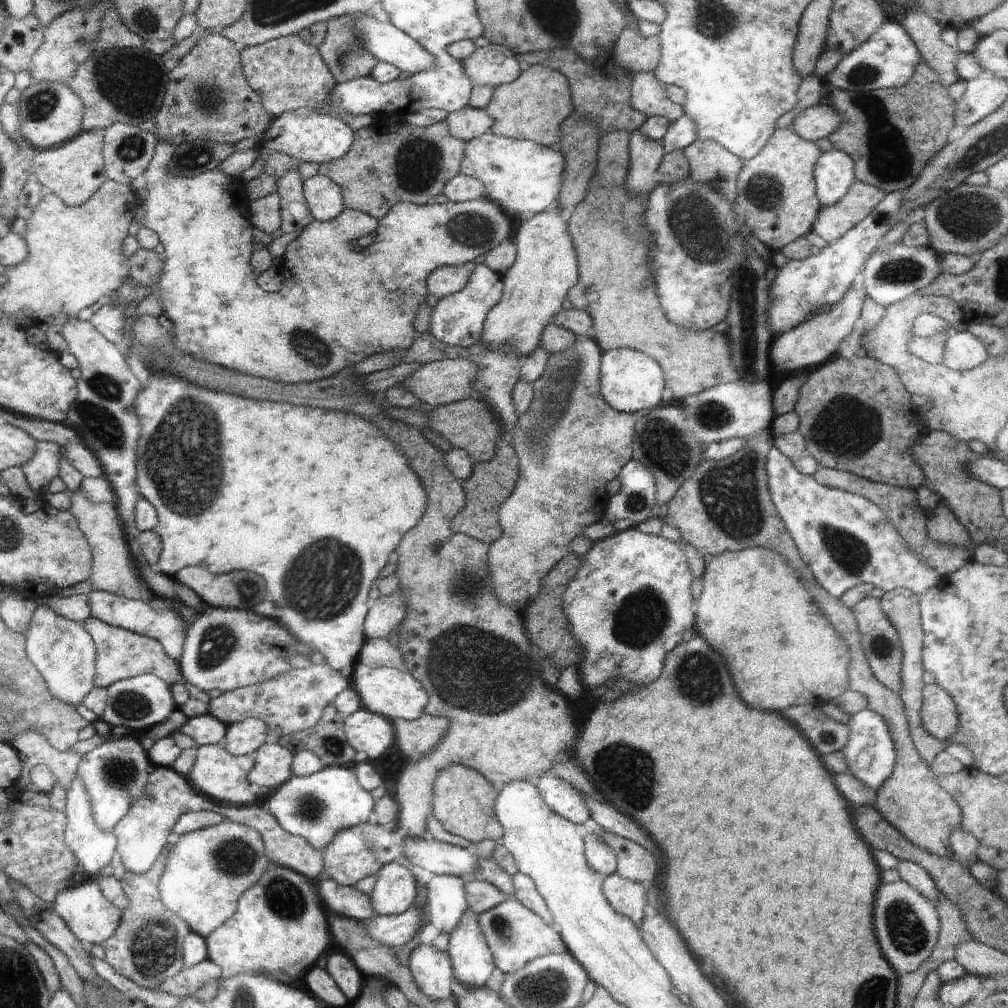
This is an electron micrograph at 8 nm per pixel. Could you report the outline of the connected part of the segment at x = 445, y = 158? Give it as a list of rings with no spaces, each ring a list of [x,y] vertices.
[[[376,118],[367,127],[353,131],[353,143],[349,153],[344,158],[322,164],[319,174],[331,178],[341,187],[346,209],[356,209],[381,219],[398,202],[411,202],[417,205],[432,202],[435,196],[443,192],[447,182],[459,174],[465,144],[465,141],[450,134],[446,121],[428,128],[418,128],[398,120],[386,125]]]

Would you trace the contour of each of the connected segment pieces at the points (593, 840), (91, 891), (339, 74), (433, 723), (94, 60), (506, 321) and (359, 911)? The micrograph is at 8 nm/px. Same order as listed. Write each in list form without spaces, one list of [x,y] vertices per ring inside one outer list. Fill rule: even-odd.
[[[596,830],[588,832],[583,837],[583,841],[588,864],[593,869],[596,869],[606,877],[617,872],[616,851],[605,843],[604,838],[600,837],[600,834],[596,834]]]
[[[89,877],[75,885],[68,884],[61,891],[58,891],[51,907],[68,925],[72,934],[86,947],[100,945],[104,941],[108,941],[116,934],[122,920],[122,911],[119,907],[115,903],[111,903],[103,894],[99,883]]]
[[[344,15],[326,22],[327,31],[324,42],[317,46],[324,64],[330,69],[337,83],[370,76],[372,69],[378,62],[377,58],[367,51],[367,48],[361,44],[353,32],[353,23],[357,18],[358,16],[354,15]]]
[[[426,712],[413,721],[395,718],[391,722],[395,729],[395,743],[414,763],[429,755],[442,742],[451,725],[447,718]]]
[[[143,46],[93,52],[68,83],[84,101],[84,130],[102,131],[114,123],[136,127],[140,122],[153,120],[162,106],[169,83],[169,70],[164,66],[164,61],[164,57]]]
[[[557,201],[550,208],[523,220],[515,236],[517,255],[514,264],[503,276],[503,293],[500,302],[489,310],[485,318],[483,338],[480,343],[496,346],[510,343],[517,353],[528,356],[541,342],[544,329],[562,310],[562,302],[565,302],[564,298],[568,298],[568,291],[579,282],[577,252],[567,226],[568,212],[561,202]]]
[[[330,878],[322,880],[318,885],[318,896],[327,912],[347,916],[360,924],[373,921],[378,916],[371,898],[356,889],[356,886],[339,885],[338,881]]]

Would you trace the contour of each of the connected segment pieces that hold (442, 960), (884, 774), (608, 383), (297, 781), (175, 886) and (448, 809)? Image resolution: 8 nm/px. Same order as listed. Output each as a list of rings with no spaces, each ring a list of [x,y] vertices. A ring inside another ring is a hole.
[[[429,944],[415,946],[407,960],[414,980],[420,990],[431,999],[444,1000],[456,995],[458,988],[449,954]]]
[[[864,709],[850,717],[848,744],[842,753],[847,758],[850,774],[875,791],[892,774],[896,764],[895,746],[885,718],[875,710]]]
[[[609,350],[603,352],[600,367],[600,394],[614,410],[635,413],[644,408],[657,408],[662,402],[665,388],[665,376],[660,364],[647,354],[636,350]]]
[[[323,767],[305,777],[292,775],[275,789],[264,808],[273,814],[286,832],[305,838],[310,845],[322,851],[340,829],[348,829],[368,821],[375,801],[371,792],[361,787],[353,769]]]
[[[226,819],[214,826],[186,833],[179,838],[159,882],[160,898],[176,916],[189,924],[190,930],[206,938],[236,912],[237,902],[242,893],[260,880],[269,864],[260,833],[251,826]]]
[[[448,763],[436,773],[433,782],[432,814],[448,832],[472,844],[484,839],[498,840],[502,836],[502,825],[496,818],[494,807],[499,792],[500,788],[481,772],[462,763]]]

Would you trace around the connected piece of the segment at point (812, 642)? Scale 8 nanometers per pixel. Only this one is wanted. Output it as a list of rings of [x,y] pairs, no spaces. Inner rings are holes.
[[[750,547],[739,551],[726,551],[722,554],[717,554],[712,558],[712,561],[706,565],[705,572],[702,575],[704,578],[703,590],[700,598],[694,601],[694,608],[698,608],[696,612],[696,630],[698,634],[714,648],[718,650],[726,664],[728,670],[732,674],[732,680],[740,692],[740,696],[744,698],[746,704],[750,704],[756,710],[786,710],[792,704],[808,704],[814,702],[814,698],[822,698],[822,702],[834,701],[837,696],[846,692],[849,688],[848,662],[850,662],[850,654],[848,654],[848,646],[844,644],[844,640],[838,636],[838,632],[834,630],[834,626],[828,622],[826,614],[818,608],[812,600],[810,590],[806,588],[807,584],[801,579],[801,576],[791,567],[787,558],[772,549],[767,547]]]

